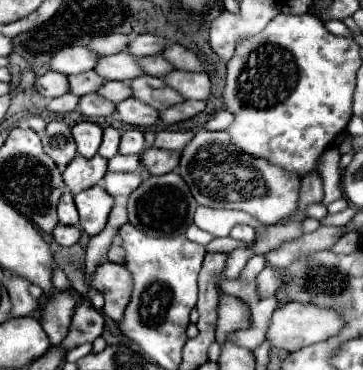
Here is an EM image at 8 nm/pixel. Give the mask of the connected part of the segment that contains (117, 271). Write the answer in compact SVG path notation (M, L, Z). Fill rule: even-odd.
M105 262L95 270L93 288L105 294L105 316L113 320L123 320L123 312L131 300L131 272L113 262Z

